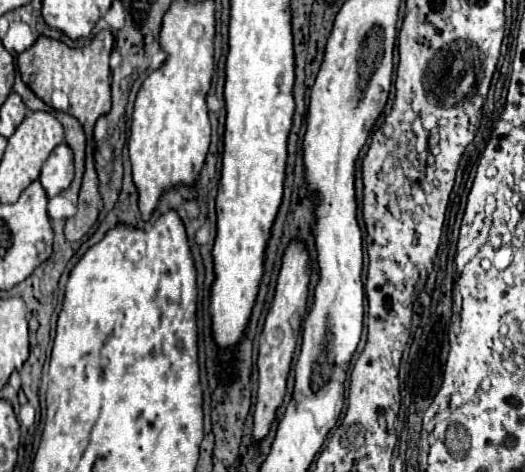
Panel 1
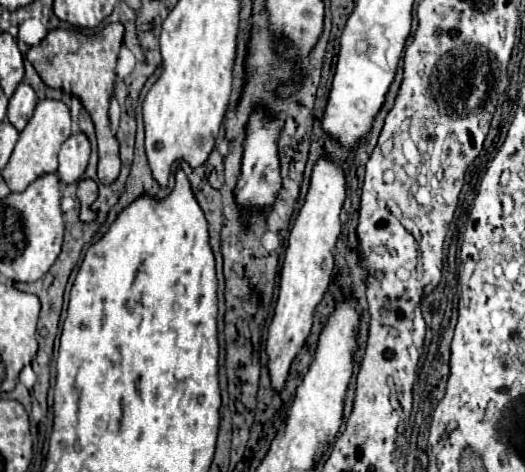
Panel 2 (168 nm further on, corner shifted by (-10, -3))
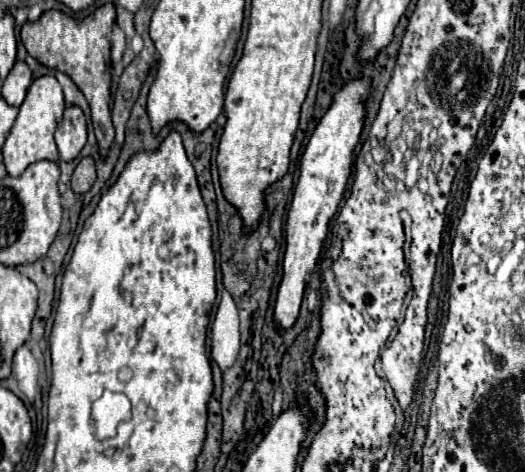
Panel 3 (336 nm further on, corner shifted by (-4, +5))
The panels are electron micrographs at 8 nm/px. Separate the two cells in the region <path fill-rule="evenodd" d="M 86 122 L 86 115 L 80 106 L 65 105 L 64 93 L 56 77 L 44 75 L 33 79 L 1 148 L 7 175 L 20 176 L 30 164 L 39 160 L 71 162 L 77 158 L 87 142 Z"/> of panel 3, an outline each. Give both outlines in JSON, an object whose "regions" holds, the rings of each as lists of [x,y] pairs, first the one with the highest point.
{"regions":[[[[44,75],[33,79],[19,106],[18,117],[1,148],[7,175],[20,176],[30,164],[39,160],[59,160],[55,130],[63,118],[65,107],[64,93],[56,77]]],[[[66,106],[63,118],[55,130],[59,159],[71,162],[80,155],[86,144],[86,115],[80,106]]]]}

